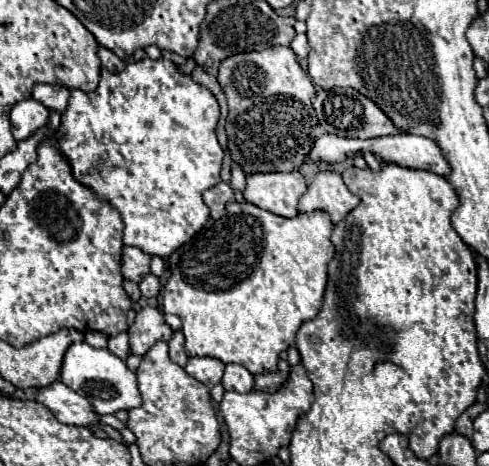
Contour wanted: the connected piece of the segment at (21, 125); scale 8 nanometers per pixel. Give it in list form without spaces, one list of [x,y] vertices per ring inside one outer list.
[[[32,97],[16,103],[10,111],[14,139],[22,141],[22,139],[30,137],[30,133],[34,133],[34,129],[40,129],[42,125],[46,125],[46,117],[48,117],[48,109],[42,103],[34,101]]]

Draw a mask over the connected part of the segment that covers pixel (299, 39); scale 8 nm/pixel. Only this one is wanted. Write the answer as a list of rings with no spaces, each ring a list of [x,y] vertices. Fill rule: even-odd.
[[[296,34],[294,41],[290,43],[290,49],[292,49],[298,57],[306,57],[306,55],[308,55],[308,41],[306,41],[306,34]]]

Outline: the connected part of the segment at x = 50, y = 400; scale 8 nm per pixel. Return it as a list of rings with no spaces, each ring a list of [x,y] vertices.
[[[54,381],[52,385],[42,387],[36,393],[36,401],[42,403],[60,423],[82,427],[98,423],[98,415],[92,411],[90,403],[66,387],[62,381]]]

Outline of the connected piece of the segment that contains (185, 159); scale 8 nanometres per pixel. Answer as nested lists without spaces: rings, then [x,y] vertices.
[[[142,59],[142,61],[132,61],[126,65],[126,69],[122,73],[112,73],[108,69],[102,69],[100,73],[100,83],[96,87],[94,93],[82,93],[82,91],[72,91],[70,93],[70,103],[68,103],[68,111],[62,113],[62,125],[58,129],[58,139],[56,139],[56,149],[58,153],[62,153],[66,157],[66,161],[70,163],[72,175],[78,183],[82,183],[84,187],[88,187],[98,199],[110,203],[122,217],[124,221],[124,245],[134,245],[138,249],[142,249],[148,255],[158,255],[162,259],[166,259],[170,253],[174,253],[180,245],[184,245],[186,241],[190,241],[208,221],[208,207],[202,201],[202,193],[214,185],[218,185],[220,179],[220,171],[222,171],[222,159],[224,159],[224,151],[218,143],[216,137],[216,127],[218,127],[218,119],[220,119],[220,107],[216,97],[212,95],[210,89],[206,89],[204,85],[196,83],[192,79],[192,75],[184,75],[178,71],[178,67],[168,61],[168,59]]]

